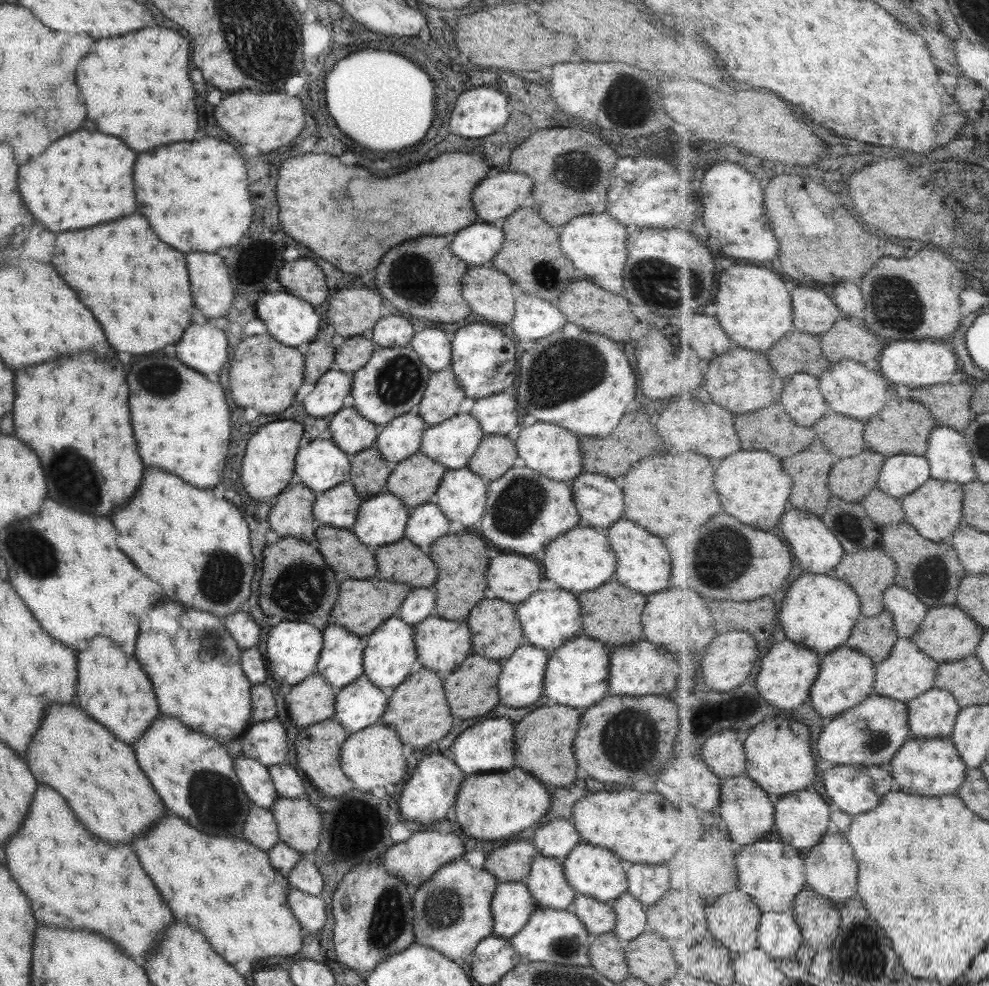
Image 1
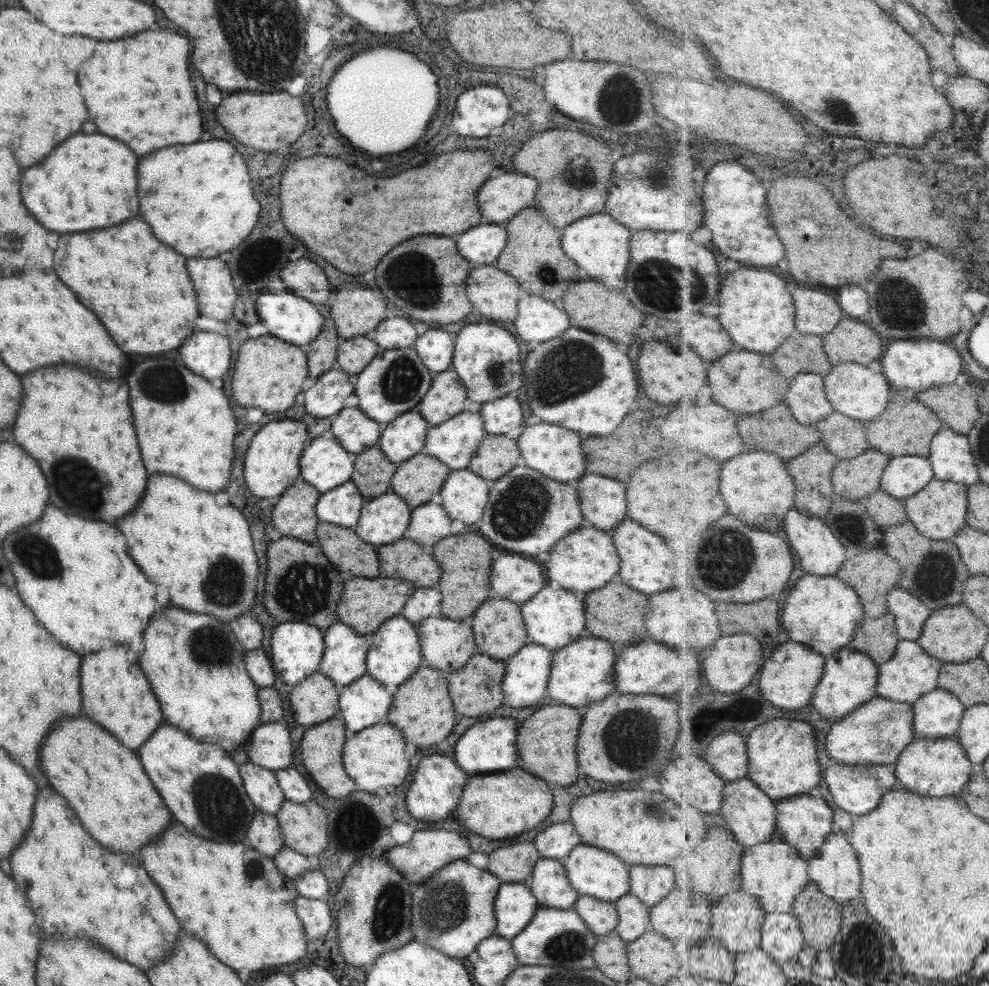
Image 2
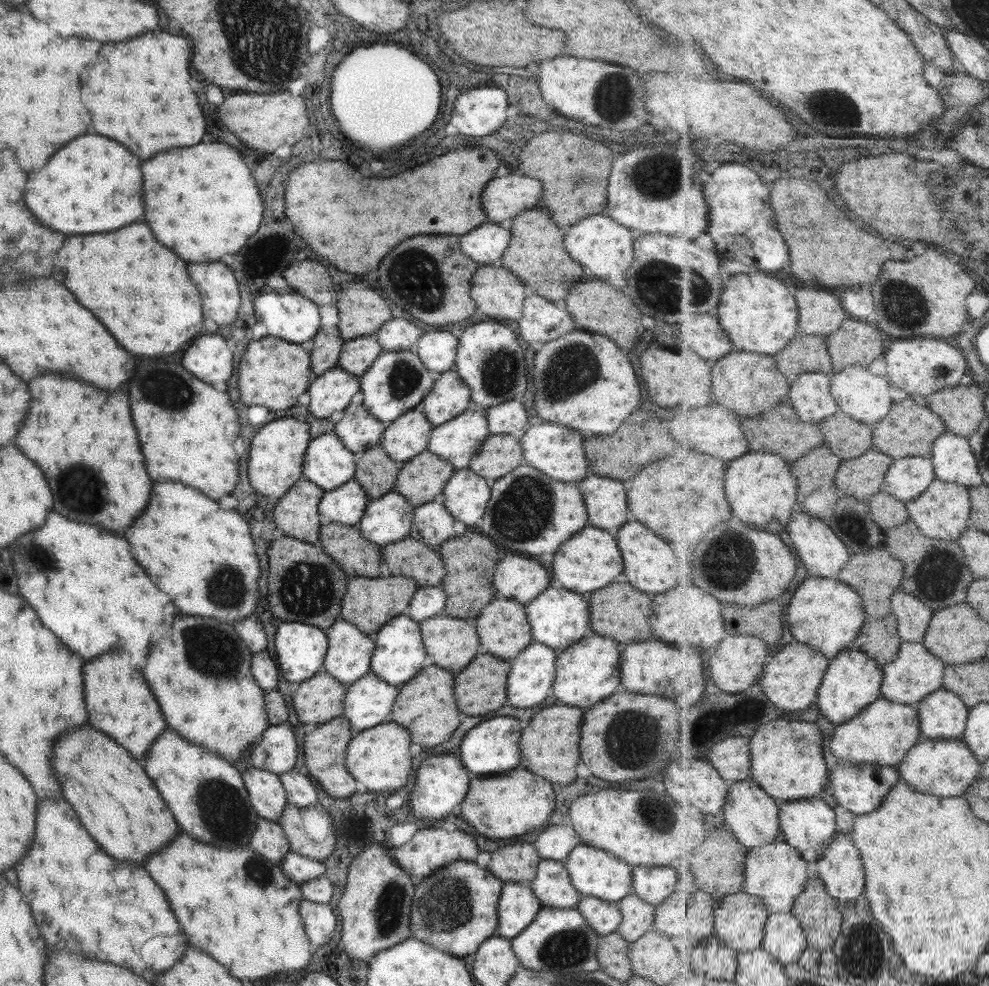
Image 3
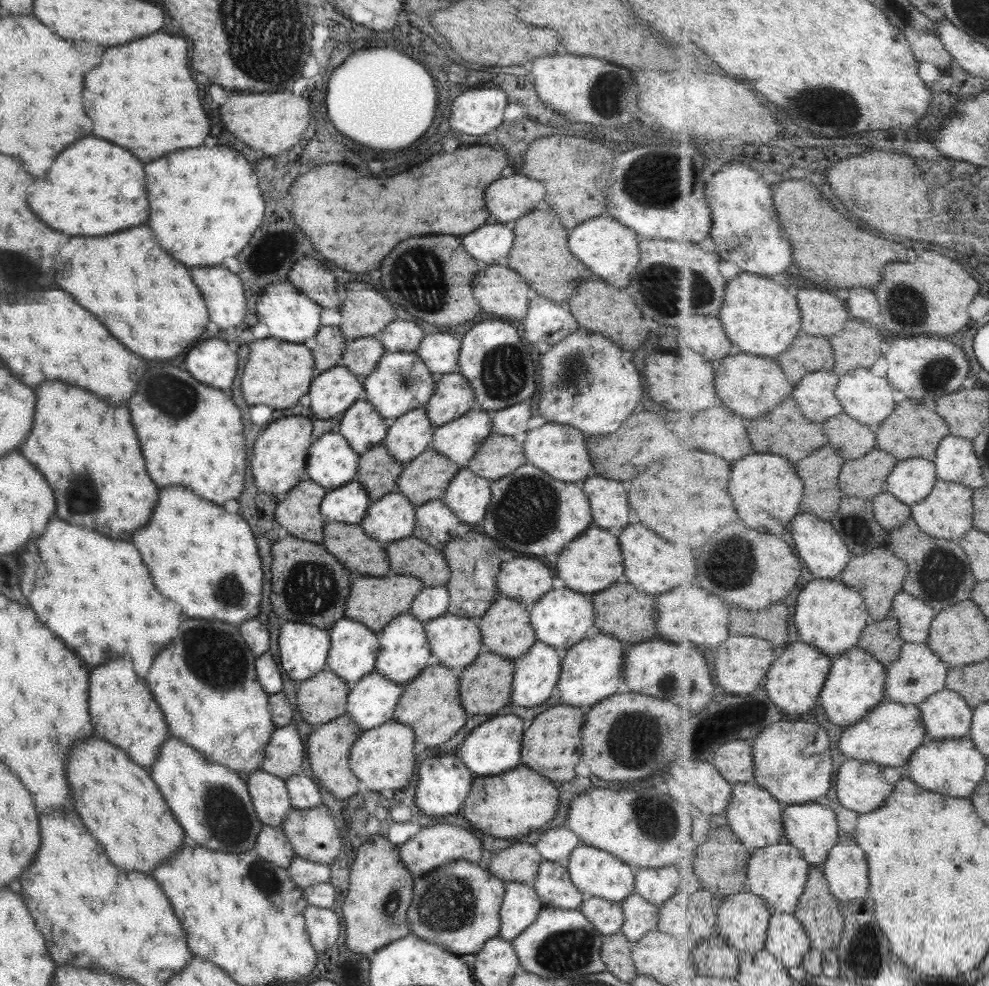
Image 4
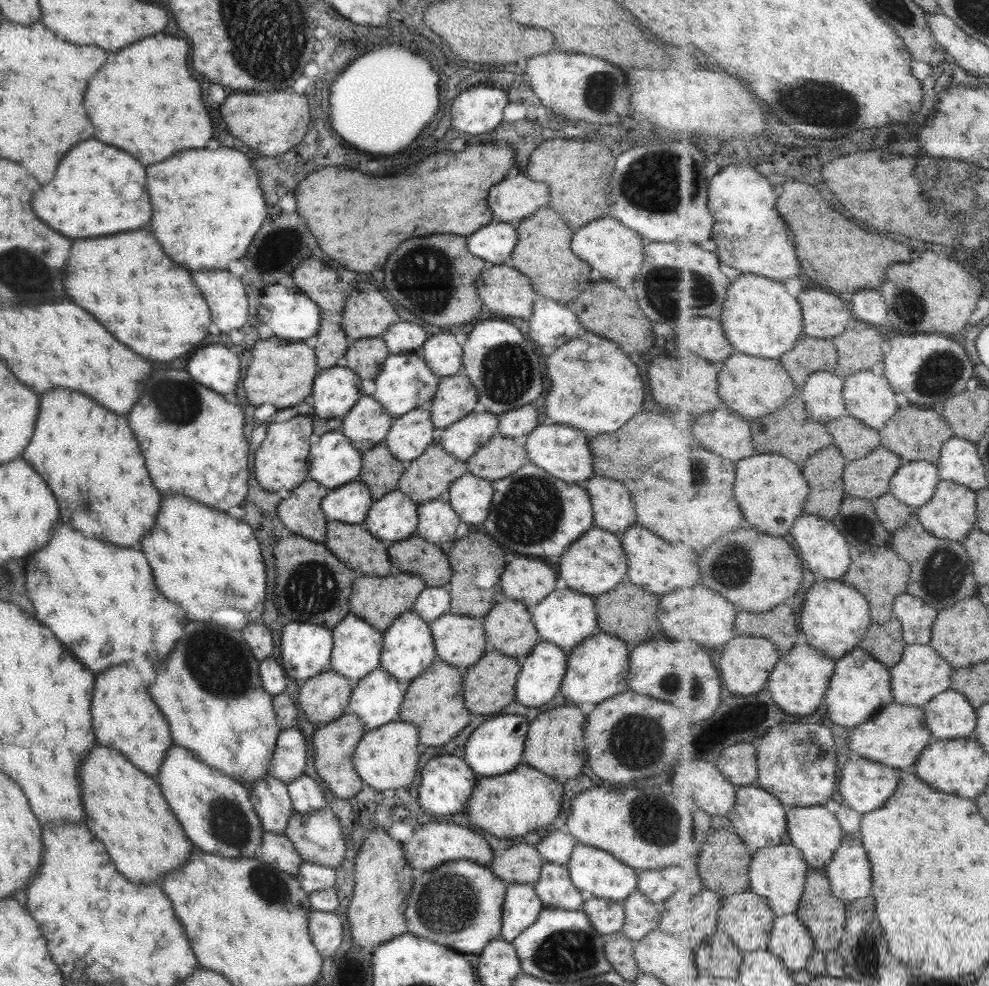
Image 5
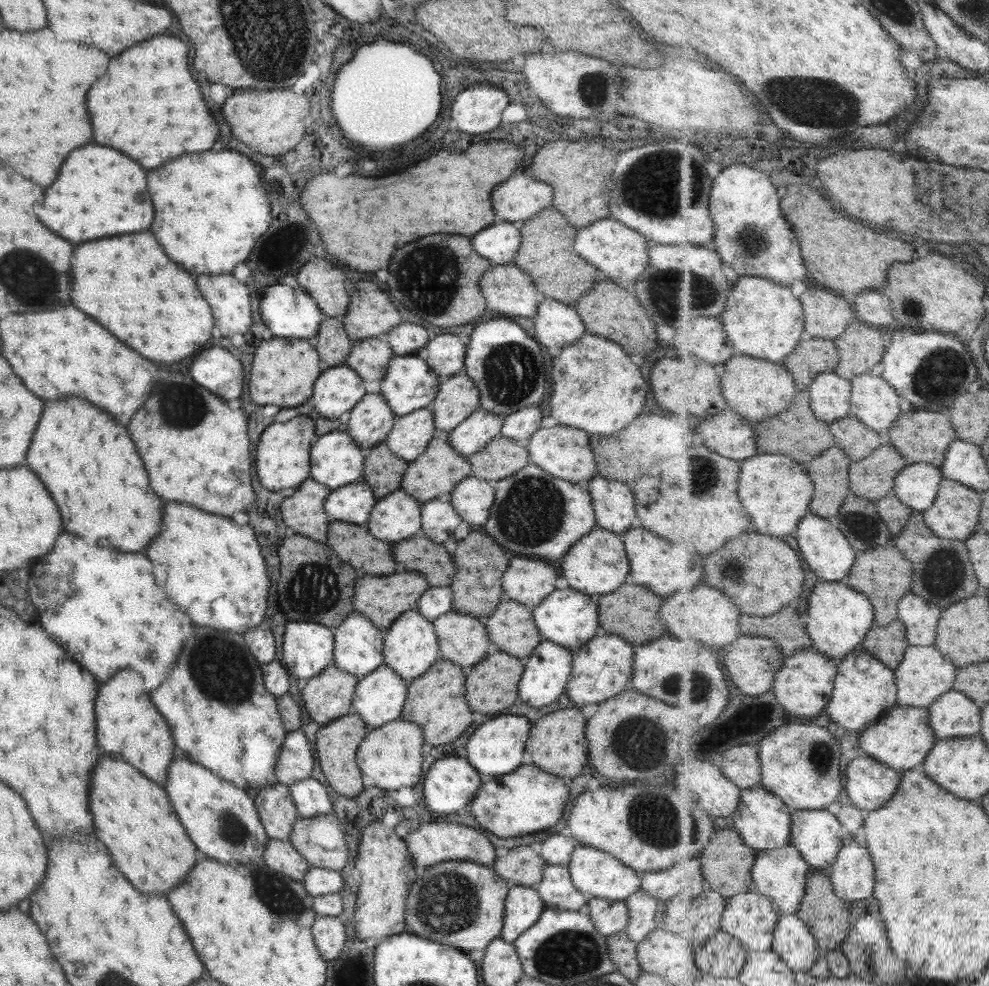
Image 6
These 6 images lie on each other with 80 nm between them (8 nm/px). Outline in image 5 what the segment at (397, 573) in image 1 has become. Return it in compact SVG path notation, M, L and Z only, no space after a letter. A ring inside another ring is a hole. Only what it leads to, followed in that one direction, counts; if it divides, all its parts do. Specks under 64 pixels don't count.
M415 535L387 544L386 553L399 573L415 575L427 587L447 587L452 576L448 558L439 546Z

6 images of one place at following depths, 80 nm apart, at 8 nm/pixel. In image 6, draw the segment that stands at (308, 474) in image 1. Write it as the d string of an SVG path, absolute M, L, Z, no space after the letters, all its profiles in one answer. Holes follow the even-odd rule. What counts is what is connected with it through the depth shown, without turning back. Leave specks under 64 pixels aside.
M344 428L328 431L316 439L309 449L309 475L328 489L337 489L350 482L361 480L365 451L358 447Z

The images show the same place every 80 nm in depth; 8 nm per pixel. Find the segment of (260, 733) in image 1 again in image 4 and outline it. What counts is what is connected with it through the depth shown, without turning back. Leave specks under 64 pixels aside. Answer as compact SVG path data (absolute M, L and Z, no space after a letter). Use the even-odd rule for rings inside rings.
M295 726L275 727L265 743L258 768L275 778L287 779L299 773L303 760L303 744Z

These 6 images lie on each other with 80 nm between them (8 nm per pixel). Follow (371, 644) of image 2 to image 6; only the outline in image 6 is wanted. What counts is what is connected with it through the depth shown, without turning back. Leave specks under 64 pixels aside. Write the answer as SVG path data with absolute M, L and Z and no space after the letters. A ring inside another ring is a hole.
M416 609L401 613L384 631L382 643L383 665L405 682L421 676L439 659L439 647L432 623L427 622Z

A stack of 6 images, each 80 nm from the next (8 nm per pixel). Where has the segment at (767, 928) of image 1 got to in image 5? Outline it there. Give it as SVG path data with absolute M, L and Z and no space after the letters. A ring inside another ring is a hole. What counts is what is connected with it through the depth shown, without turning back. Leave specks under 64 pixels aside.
M789 914L774 920L768 950L782 958L791 970L801 970L809 964L816 946L806 923L796 914Z

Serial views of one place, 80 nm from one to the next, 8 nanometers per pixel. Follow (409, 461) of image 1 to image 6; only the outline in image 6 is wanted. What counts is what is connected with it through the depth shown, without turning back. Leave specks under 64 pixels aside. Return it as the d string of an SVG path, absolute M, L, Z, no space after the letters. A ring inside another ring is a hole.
M447 433L435 434L427 443L426 449L415 460L408 463L402 476L400 488L419 505L433 499L447 498L458 480L472 476L468 460L450 448L447 435Z

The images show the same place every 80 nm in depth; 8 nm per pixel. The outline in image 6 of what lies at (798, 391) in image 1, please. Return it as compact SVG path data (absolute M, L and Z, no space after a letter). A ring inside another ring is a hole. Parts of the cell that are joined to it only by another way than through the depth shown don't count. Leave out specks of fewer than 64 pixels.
M836 372L819 373L809 390L814 413L825 422L832 423L852 415L851 394L854 385L849 379Z

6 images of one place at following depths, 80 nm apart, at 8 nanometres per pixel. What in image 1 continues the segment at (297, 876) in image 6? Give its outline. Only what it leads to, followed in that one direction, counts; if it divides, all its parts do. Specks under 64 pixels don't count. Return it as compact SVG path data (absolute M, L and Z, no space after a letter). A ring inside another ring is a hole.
M251 805L242 828L242 838L259 850L268 850L279 842L276 822L269 809Z

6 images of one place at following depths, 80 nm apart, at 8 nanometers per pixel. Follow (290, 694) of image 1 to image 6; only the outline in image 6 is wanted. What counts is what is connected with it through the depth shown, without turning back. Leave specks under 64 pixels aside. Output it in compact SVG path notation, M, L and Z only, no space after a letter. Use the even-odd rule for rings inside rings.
M333 664L308 679L300 690L303 708L313 722L324 726L350 714L351 697L358 679Z

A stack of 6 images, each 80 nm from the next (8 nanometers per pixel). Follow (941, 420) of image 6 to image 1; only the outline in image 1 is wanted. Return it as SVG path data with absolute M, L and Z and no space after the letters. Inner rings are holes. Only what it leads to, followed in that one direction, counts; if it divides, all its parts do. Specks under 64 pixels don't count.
M909 397L889 398L887 406L864 423L864 438L867 448L871 448L886 457L898 454L925 455L930 445L932 430L940 426L934 414L921 402Z

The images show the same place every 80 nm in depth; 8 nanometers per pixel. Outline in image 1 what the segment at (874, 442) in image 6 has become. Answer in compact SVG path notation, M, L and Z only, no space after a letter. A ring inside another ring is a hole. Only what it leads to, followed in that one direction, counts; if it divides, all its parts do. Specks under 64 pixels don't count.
M829 412L812 427L824 446L839 458L861 454L867 448L864 421L837 412Z

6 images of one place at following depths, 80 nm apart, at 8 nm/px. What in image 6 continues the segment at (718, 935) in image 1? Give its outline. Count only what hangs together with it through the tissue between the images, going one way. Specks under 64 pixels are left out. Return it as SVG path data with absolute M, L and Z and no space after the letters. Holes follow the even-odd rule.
M746 892L728 898L727 910L723 914L722 929L734 935L741 945L750 951L771 951L774 948L774 932L778 926L779 915L777 903L773 898L759 892Z

